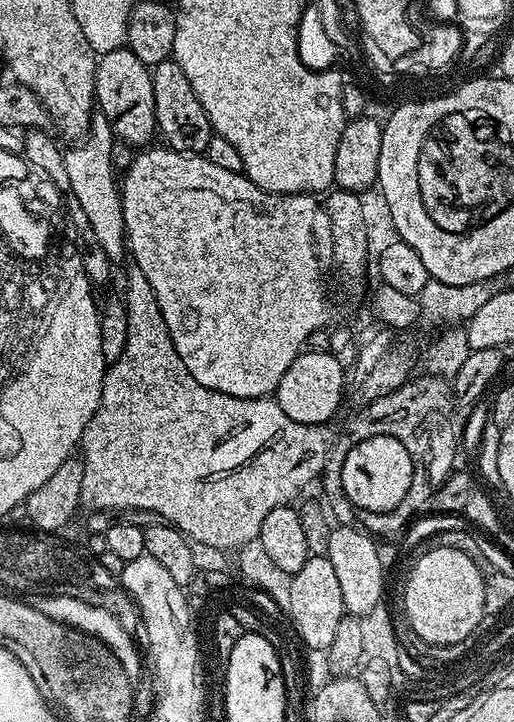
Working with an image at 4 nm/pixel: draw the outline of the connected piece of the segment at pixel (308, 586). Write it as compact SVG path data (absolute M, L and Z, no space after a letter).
M309 555L302 570L291 573L288 584L290 606L286 612L287 615L292 615L292 624L296 627L301 642L320 654L327 653L328 648L334 642L338 622L342 622L346 614L342 602L342 589L338 583L338 573L334 571L334 566L330 566L327 555Z

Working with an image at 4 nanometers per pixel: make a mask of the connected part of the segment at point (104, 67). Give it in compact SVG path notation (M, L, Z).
M128 47L103 53L96 61L96 108L112 124L112 135L117 141L125 140L128 144L148 146L153 143L152 135L157 135L156 115L154 114L154 82L149 65L138 58Z

